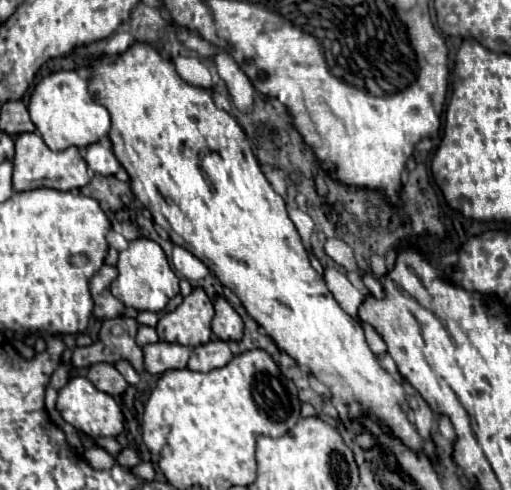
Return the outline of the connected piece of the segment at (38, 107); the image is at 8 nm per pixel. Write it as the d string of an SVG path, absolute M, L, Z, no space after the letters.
M67 70L53 72L39 80L39 84L29 96L29 114L37 132L51 150L65 150L69 146L89 146L93 142L99 142L99 138L103 138L111 126L107 108L97 104L89 96L87 80L79 78L77 72Z

